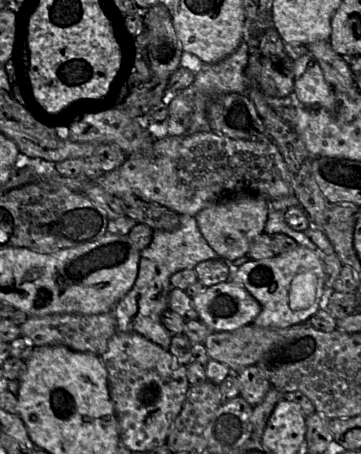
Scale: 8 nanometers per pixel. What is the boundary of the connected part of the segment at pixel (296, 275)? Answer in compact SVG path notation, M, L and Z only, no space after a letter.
M301 245L273 258L250 259L234 274L231 273L231 281L244 287L260 303L262 310L252 324L263 328L309 324L310 318L320 309L325 280L323 259L315 251Z

